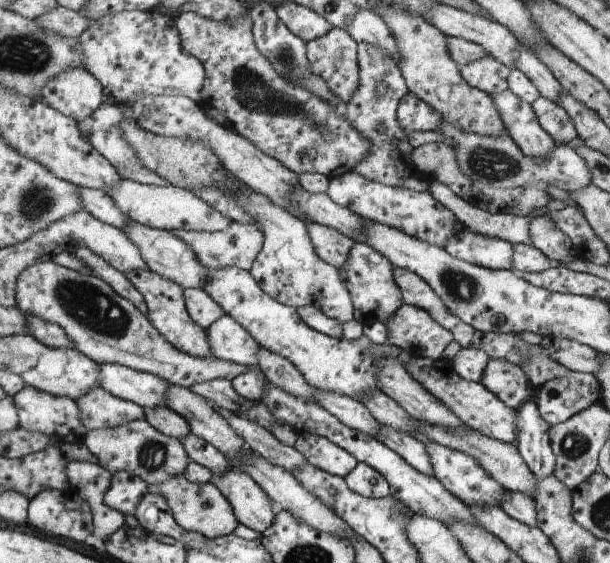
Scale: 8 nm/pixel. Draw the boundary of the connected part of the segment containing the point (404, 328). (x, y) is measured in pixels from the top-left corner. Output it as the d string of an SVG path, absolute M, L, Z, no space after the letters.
M404 303L385 324L390 336L388 344L401 347L413 357L441 360L454 339L454 334L427 309L412 304Z

